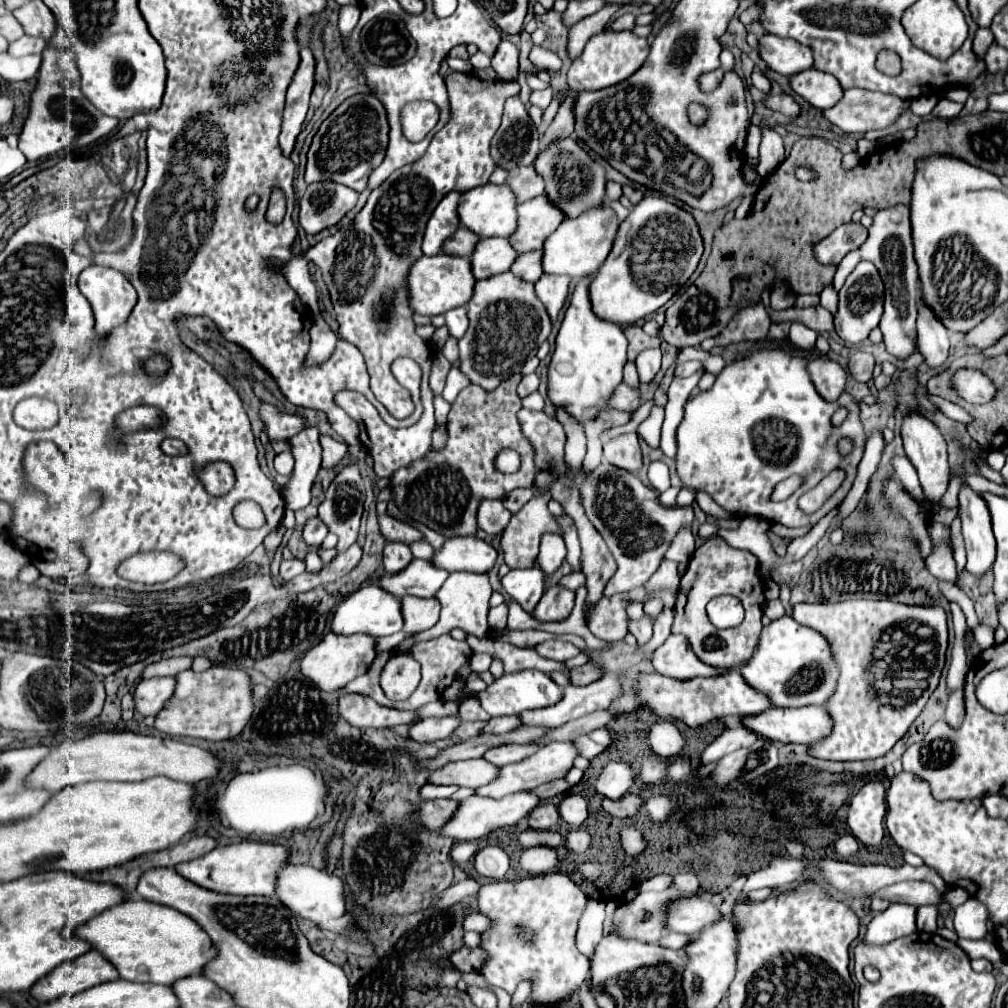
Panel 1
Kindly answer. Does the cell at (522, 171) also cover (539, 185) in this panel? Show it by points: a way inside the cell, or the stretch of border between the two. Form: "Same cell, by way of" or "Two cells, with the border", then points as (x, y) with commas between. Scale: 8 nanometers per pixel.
Same cell, by way of (531, 177)

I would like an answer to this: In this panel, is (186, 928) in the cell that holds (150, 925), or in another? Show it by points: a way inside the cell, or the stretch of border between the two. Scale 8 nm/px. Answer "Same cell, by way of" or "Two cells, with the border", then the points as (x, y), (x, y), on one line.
Same cell, by way of (168, 920)

